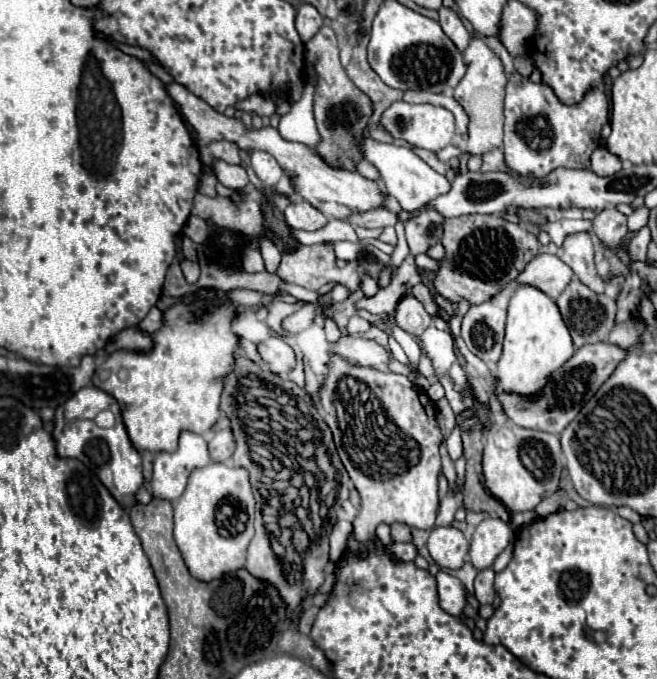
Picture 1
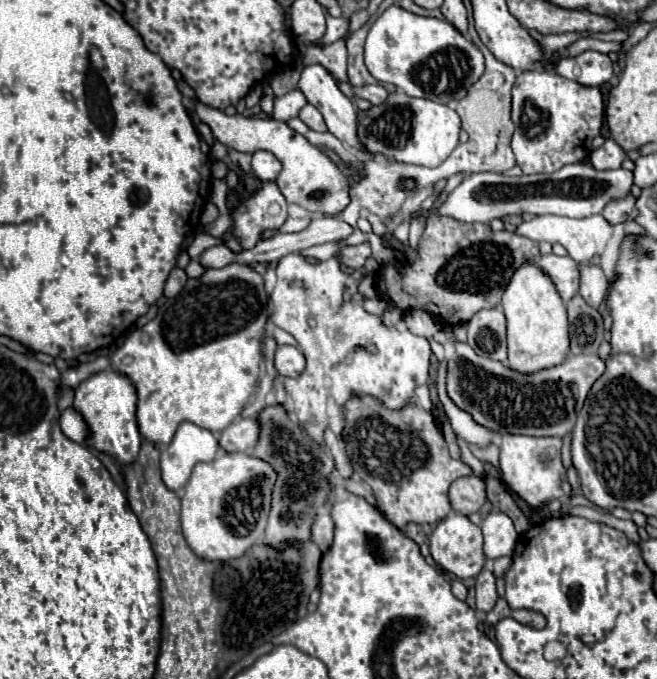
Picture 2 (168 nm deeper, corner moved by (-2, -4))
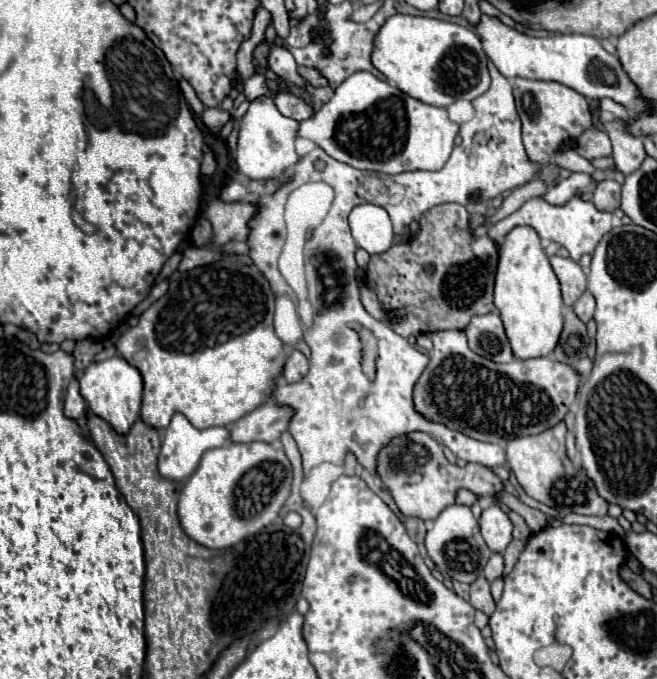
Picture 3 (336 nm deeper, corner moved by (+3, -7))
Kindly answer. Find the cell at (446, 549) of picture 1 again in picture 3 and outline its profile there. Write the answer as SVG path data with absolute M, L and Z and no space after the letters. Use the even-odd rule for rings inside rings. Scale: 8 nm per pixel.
M457 504L447 506L439 514L439 518L433 522L433 528L427 532L425 546L429 558L435 562L441 574L449 574L453 580L469 582L469 584L475 582L479 576L483 576L483 568L491 556L491 550L481 538L479 524L473 518L471 510L467 506L457 506Z

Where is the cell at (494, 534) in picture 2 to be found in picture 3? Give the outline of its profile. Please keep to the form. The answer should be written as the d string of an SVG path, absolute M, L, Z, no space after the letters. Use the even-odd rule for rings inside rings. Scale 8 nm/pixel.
M491 506L483 510L479 518L479 528L489 550L495 554L503 554L507 544L511 542L511 530L513 530L513 524L507 518L507 514L499 506Z

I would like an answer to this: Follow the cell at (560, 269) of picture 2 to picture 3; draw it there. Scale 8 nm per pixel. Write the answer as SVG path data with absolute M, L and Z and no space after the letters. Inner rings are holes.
M549 256L549 264L551 264L551 268L561 284L563 302L567 306L573 306L575 300L587 288L587 280L585 280L581 266L577 262L573 262L571 258L561 258L561 256Z

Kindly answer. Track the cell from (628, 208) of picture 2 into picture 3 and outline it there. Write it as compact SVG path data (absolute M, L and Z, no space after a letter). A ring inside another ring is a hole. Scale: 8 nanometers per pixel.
M603 180L597 184L593 204L601 212L613 212L621 206L621 184L615 180Z

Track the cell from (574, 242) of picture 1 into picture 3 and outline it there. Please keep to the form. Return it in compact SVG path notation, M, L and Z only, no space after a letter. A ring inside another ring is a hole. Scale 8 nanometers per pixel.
M583 292L579 296L579 300L575 302L575 314L583 320L583 322L589 322L593 318L593 312L595 312L595 298L591 296L591 292Z

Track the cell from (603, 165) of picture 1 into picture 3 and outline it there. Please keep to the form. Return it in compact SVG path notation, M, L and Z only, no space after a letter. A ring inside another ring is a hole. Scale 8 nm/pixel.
M589 128L587 132L583 132L583 136L577 138L575 140L575 150L581 156L585 156L587 160L601 158L601 156L611 156L611 152L613 152L609 136L601 130L597 130L597 128Z

